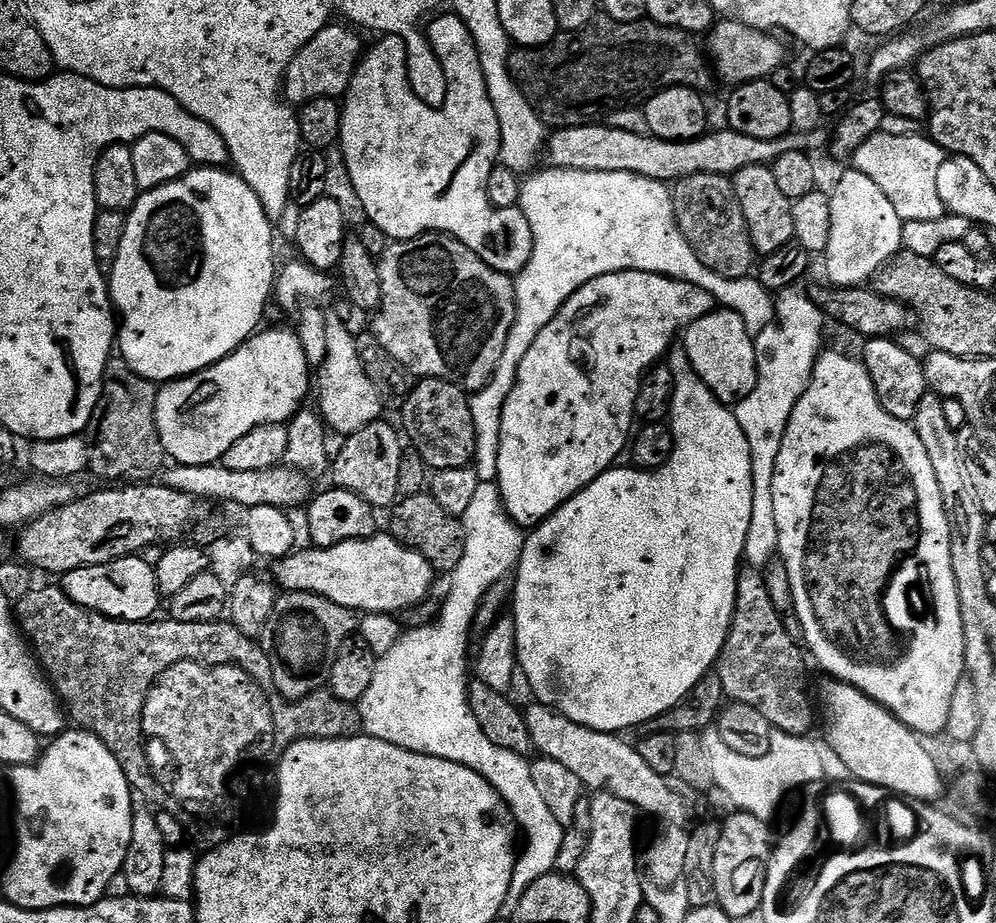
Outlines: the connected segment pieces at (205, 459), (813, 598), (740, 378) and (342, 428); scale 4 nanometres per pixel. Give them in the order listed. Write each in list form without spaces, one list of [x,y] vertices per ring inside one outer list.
[[[272,328],[269,332],[265,330],[257,331],[255,334],[248,337],[240,347],[226,358],[222,358],[218,363],[210,365],[209,368],[204,368],[201,372],[195,372],[192,376],[182,376],[178,380],[167,381],[157,391],[156,394],[156,425],[158,426],[158,434],[160,441],[164,447],[165,453],[169,457],[173,456],[173,461],[176,464],[189,464],[190,466],[202,466],[203,464],[214,464],[223,461],[226,450],[230,450],[230,446],[234,446],[234,442],[238,442],[238,438],[242,438],[242,434],[250,434],[250,430],[254,430],[263,424],[282,424],[287,425],[292,417],[301,411],[304,399],[308,396],[308,371],[310,365],[302,350],[300,339],[295,334],[295,331],[287,332],[284,328]]]
[[[824,350],[824,351],[821,351],[821,354],[820,354],[820,356],[819,356],[819,357],[817,357],[817,359],[816,359],[816,365],[815,365],[815,366],[814,366],[814,370],[813,370],[813,371],[812,371],[812,381],[811,381],[811,382],[810,382],[810,383],[809,383],[809,384],[808,384],[808,385],[807,385],[807,386],[806,386],[806,394],[802,394],[802,398],[798,398],[798,406],[794,406],[794,414],[790,414],[790,422],[789,422],[789,423],[788,423],[788,425],[787,425],[787,426],[786,426],[786,434],[785,434],[785,435],[784,435],[784,437],[783,437],[783,438],[782,438],[782,450],[778,450],[778,462],[777,462],[777,463],[776,463],[776,465],[775,465],[775,466],[774,466],[774,486],[773,486],[773,487],[772,487],[772,493],[773,493],[773,494],[774,494],[774,518],[775,518],[775,519],[776,519],[776,521],[777,521],[777,522],[778,522],[778,542],[779,542],[779,543],[780,543],[780,551],[779,551],[779,553],[778,553],[778,556],[779,556],[779,559],[781,559],[781,560],[783,560],[783,561],[784,561],[784,565],[785,565],[785,566],[786,566],[786,570],[787,570],[787,571],[788,571],[788,573],[789,573],[789,574],[790,574],[790,590],[791,590],[791,591],[792,591],[792,593],[793,593],[793,594],[794,594],[794,606],[795,606],[795,607],[796,607],[796,613],[797,613],[797,614],[798,614],[798,618],[799,618],[799,619],[800,619],[800,625],[801,625],[801,626],[802,626],[802,630],[803,630],[803,631],[804,631],[804,635],[803,635],[803,637],[802,637],[802,640],[803,640],[803,643],[804,643],[804,644],[805,644],[805,645],[806,645],[806,648],[807,648],[807,644],[806,644],[806,643],[808,643],[808,648],[809,648],[809,649],[808,649],[808,648],[807,648],[807,651],[808,651],[808,652],[809,652],[809,653],[810,653],[810,656],[811,656],[811,652],[810,652],[810,651],[812,651],[812,656],[813,656],[813,658],[814,658],[814,659],[816,659],[816,660],[817,660],[817,662],[818,662],[818,663],[820,663],[820,668],[821,668],[821,670],[822,670],[822,671],[824,671],[824,672],[828,672],[828,673],[824,673],[824,674],[827,674],[827,675],[828,675],[828,676],[829,676],[829,677],[831,677],[831,679],[834,679],[834,680],[841,680],[841,681],[842,681],[842,682],[846,682],[846,683],[847,683],[847,684],[849,684],[849,685],[850,685],[850,686],[854,686],[854,687],[855,687],[855,688],[857,688],[857,689],[858,689],[858,690],[862,690],[862,694],[866,694],[866,695],[867,695],[867,696],[869,696],[869,698],[870,698],[870,699],[872,699],[872,700],[873,700],[873,702],[875,702],[875,704],[880,704],[880,705],[881,705],[881,706],[883,706],[883,707],[884,707],[884,709],[885,709],[885,710],[887,710],[887,711],[888,711],[888,712],[893,712],[893,713],[894,713],[894,714],[895,714],[895,715],[896,715],[896,716],[897,716],[897,717],[898,717],[898,719],[900,719],[900,721],[902,721],[902,723],[903,723],[903,724],[904,724],[904,725],[905,725],[905,726],[907,726],[907,728],[910,728],[910,729],[912,729],[912,731],[913,731],[913,732],[915,732],[915,733],[917,733],[917,734],[919,734],[919,735],[920,735],[920,736],[921,736],[921,737],[924,737],[924,738],[929,738],[929,737],[928,737],[928,736],[936,736],[936,735],[938,735],[938,734],[939,734],[939,732],[940,732],[940,735],[941,735],[941,733],[943,733],[943,732],[944,732],[944,731],[945,731],[945,729],[947,729],[947,727],[948,727],[948,715],[949,715],[949,714],[950,714],[950,702],[951,702],[951,701],[952,701],[952,695],[953,695],[953,694],[954,694],[954,690],[955,690],[955,689],[956,689],[956,687],[957,687],[957,686],[958,686],[958,682],[959,682],[959,681],[960,681],[960,680],[963,680],[963,679],[965,679],[965,676],[966,676],[966,669],[965,669],[965,667],[964,667],[964,627],[963,627],[963,626],[962,626],[962,610],[961,610],[961,609],[960,609],[960,603],[959,603],[959,602],[958,602],[958,586],[957,586],[957,585],[956,585],[956,579],[955,579],[955,578],[954,578],[954,566],[953,566],[953,565],[952,565],[952,564],[951,564],[951,563],[950,563],[950,561],[949,561],[949,559],[948,559],[948,542],[949,542],[949,539],[950,539],[950,537],[949,537],[949,534],[948,534],[948,515],[947,515],[947,514],[946,514],[946,510],[945,510],[945,509],[944,509],[944,503],[943,503],[943,502],[942,502],[942,490],[941,490],[941,489],[940,489],[940,487],[939,487],[939,486],[938,486],[938,478],[934,478],[934,466],[930,466],[930,458],[929,458],[929,457],[927,457],[927,455],[926,455],[926,446],[922,446],[922,438],[918,438],[918,434],[917,434],[917,433],[916,433],[916,429],[915,429],[915,427],[913,427],[913,425],[912,425],[912,424],[911,424],[911,423],[909,423],[909,421],[907,421],[907,420],[899,420],[899,419],[898,419],[898,418],[894,418],[894,414],[886,414],[886,410],[882,410],[882,402],[878,402],[878,394],[877,394],[877,393],[876,393],[876,391],[875,391],[875,390],[874,390],[874,382],[873,382],[873,381],[872,381],[872,379],[871,379],[871,378],[870,378],[870,374],[869,374],[869,373],[868,373],[868,371],[867,371],[867,370],[866,370],[866,366],[865,366],[865,365],[864,365],[864,362],[863,362],[863,359],[860,359],[860,358],[857,358],[857,357],[856,357],[856,360],[855,360],[855,358],[854,358],[854,357],[852,357],[852,356],[847,356],[847,354],[846,354],[846,353],[844,353],[844,352],[828,352],[828,350]]]
[[[727,310],[707,312],[689,328],[683,329],[682,346],[690,358],[692,370],[720,403],[735,406],[754,390],[758,378],[756,341],[747,332],[746,325],[738,314]]]
[[[334,312],[325,313],[326,356],[318,366],[319,417],[341,436],[349,436],[379,419],[383,413],[383,399],[365,374],[357,352],[355,335],[352,336],[343,320]]]

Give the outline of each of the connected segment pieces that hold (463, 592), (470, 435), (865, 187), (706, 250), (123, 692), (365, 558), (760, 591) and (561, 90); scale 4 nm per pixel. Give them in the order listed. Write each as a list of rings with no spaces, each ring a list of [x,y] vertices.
[[[492,482],[480,483],[477,492],[474,493],[474,498],[470,501],[470,507],[466,509],[466,514],[462,517],[462,523],[464,525],[462,562],[458,562],[456,569],[450,573],[452,585],[448,588],[448,597],[443,597],[439,616],[431,624],[421,628],[407,629],[401,635],[400,641],[385,656],[377,659],[374,678],[370,678],[370,686],[358,702],[360,726],[365,736],[373,736],[382,742],[390,742],[394,746],[418,754],[458,762],[474,770],[482,778],[486,778],[486,782],[490,782],[490,786],[500,795],[503,807],[507,809],[510,816],[510,811],[512,811],[511,819],[513,821],[516,819],[520,823],[520,828],[524,831],[525,838],[528,839],[524,844],[524,849],[519,849],[516,865],[512,871],[513,880],[510,882],[508,904],[514,906],[524,893],[520,880],[524,880],[523,883],[529,885],[549,872],[552,855],[555,853],[558,842],[558,825],[552,819],[550,812],[546,810],[541,795],[534,787],[531,763],[525,757],[514,754],[510,750],[502,750],[502,746],[494,746],[494,742],[490,742],[490,738],[482,734],[482,726],[478,726],[468,705],[466,681],[470,676],[470,660],[467,660],[468,631],[471,630],[474,621],[481,631],[487,632],[503,615],[502,608],[504,606],[505,609],[509,603],[512,584],[509,579],[508,581],[498,580],[507,572],[509,575],[519,564],[526,532],[508,517],[508,511],[504,509],[504,502],[500,498],[500,489]]]
[[[423,377],[411,387],[401,406],[401,431],[428,469],[452,470],[471,465],[476,456],[476,426],[473,422],[471,401],[463,389],[442,379]]]
[[[848,170],[837,182],[830,199],[830,242],[822,253],[827,283],[838,288],[867,285],[892,257],[900,255],[904,221],[882,189],[866,174],[855,170]]]
[[[694,174],[684,180],[675,181],[672,192],[672,209],[676,215],[676,224],[682,230],[686,242],[690,242],[694,254],[698,254],[701,263],[708,266],[714,274],[721,275],[724,280],[742,279],[753,271],[752,239],[748,233],[746,218],[742,214],[742,206],[738,202],[736,191],[729,177],[718,174]]]
[[[60,586],[33,587],[32,592],[26,594],[26,598],[15,601],[14,615],[21,633],[26,637],[41,669],[55,688],[67,715],[71,719],[73,716],[83,731],[93,732],[110,750],[110,754],[114,754],[133,793],[139,799],[142,797],[156,806],[164,805],[168,796],[170,800],[170,794],[166,788],[156,788],[156,780],[151,776],[152,768],[148,765],[148,752],[144,749],[144,703],[154,681],[167,668],[185,658],[198,658],[199,663],[210,666],[234,664],[243,672],[248,672],[250,678],[257,682],[268,682],[272,678],[272,667],[263,646],[253,637],[242,634],[238,626],[224,618],[210,622],[178,622],[171,618],[153,618],[147,622],[112,620],[108,616],[78,606]]]
[[[390,534],[367,536],[364,540],[342,542],[338,546],[326,549],[315,546],[309,549],[309,552],[293,551],[271,565],[273,572],[271,575],[284,592],[313,592],[316,596],[324,596],[330,602],[343,608],[351,608],[360,614],[369,612],[397,614],[403,608],[422,603],[433,591],[431,588],[434,573],[426,558],[422,558],[422,554],[410,550],[404,544],[399,544]]]
[[[741,567],[730,630],[714,671],[722,678],[722,690],[729,701],[754,706],[777,732],[808,736],[818,716],[812,713],[814,700],[808,697],[808,668],[804,665],[805,653],[802,648],[800,653],[799,647],[786,630],[774,602],[770,602],[763,571]]]
[[[601,15],[576,32],[559,31],[552,40],[536,48],[513,47],[508,53],[512,80],[522,90],[526,102],[549,129],[580,128],[597,118],[607,117],[617,108],[638,108],[651,96],[668,88],[705,90],[714,81],[714,69],[705,49],[695,44],[689,33],[656,24],[650,19],[638,22],[614,22]]]

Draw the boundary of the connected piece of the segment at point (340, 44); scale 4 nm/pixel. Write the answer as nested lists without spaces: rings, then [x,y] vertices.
[[[336,22],[329,23],[318,35],[310,38],[302,50],[298,50],[284,71],[282,96],[289,105],[303,106],[323,96],[340,98],[348,91],[349,82],[362,55],[362,47],[359,38],[353,33],[355,31],[351,27],[343,27],[339,28]]]

